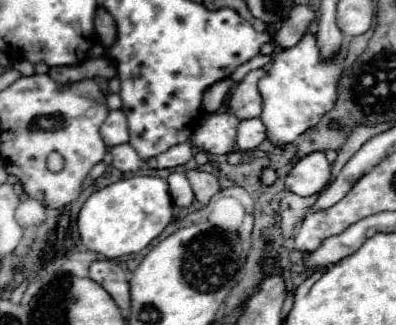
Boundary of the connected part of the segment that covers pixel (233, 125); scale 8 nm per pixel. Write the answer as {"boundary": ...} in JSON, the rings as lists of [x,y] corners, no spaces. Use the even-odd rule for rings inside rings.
{"boundary":[[[229,112],[211,114],[205,124],[193,132],[191,144],[209,154],[229,154],[235,150],[237,124],[239,120]]]}

